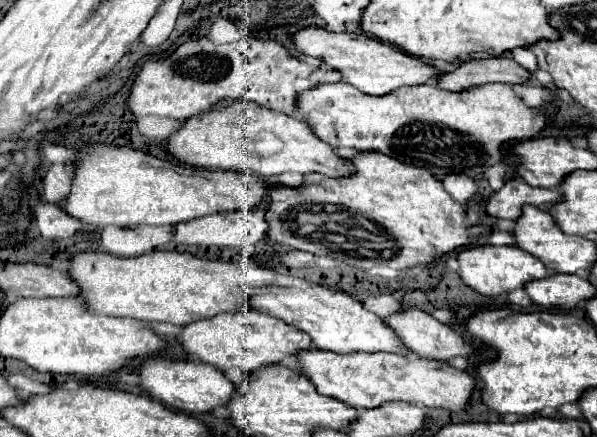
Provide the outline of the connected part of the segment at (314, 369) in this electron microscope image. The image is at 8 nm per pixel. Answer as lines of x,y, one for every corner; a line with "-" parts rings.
307,348
295,354
301,372
319,390
319,394
335,396
355,408
375,408
387,400
415,402
431,408
445,408
459,412
467,408
475,380
459,368
449,366
441,360
419,358
415,354
393,354
393,352
351,352
337,354
331,350

